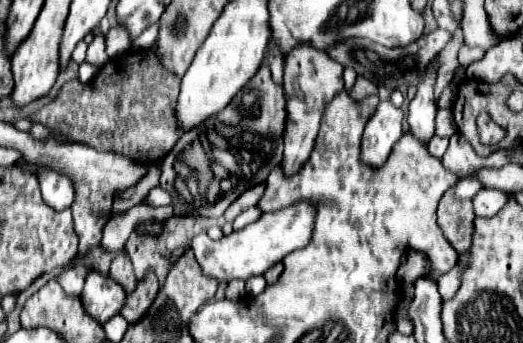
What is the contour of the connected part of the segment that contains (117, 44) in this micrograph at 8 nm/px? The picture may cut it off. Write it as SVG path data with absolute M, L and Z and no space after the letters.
M122 25L111 28L105 34L106 53L110 59L119 55L124 55L130 49L130 35L126 33L126 29Z

